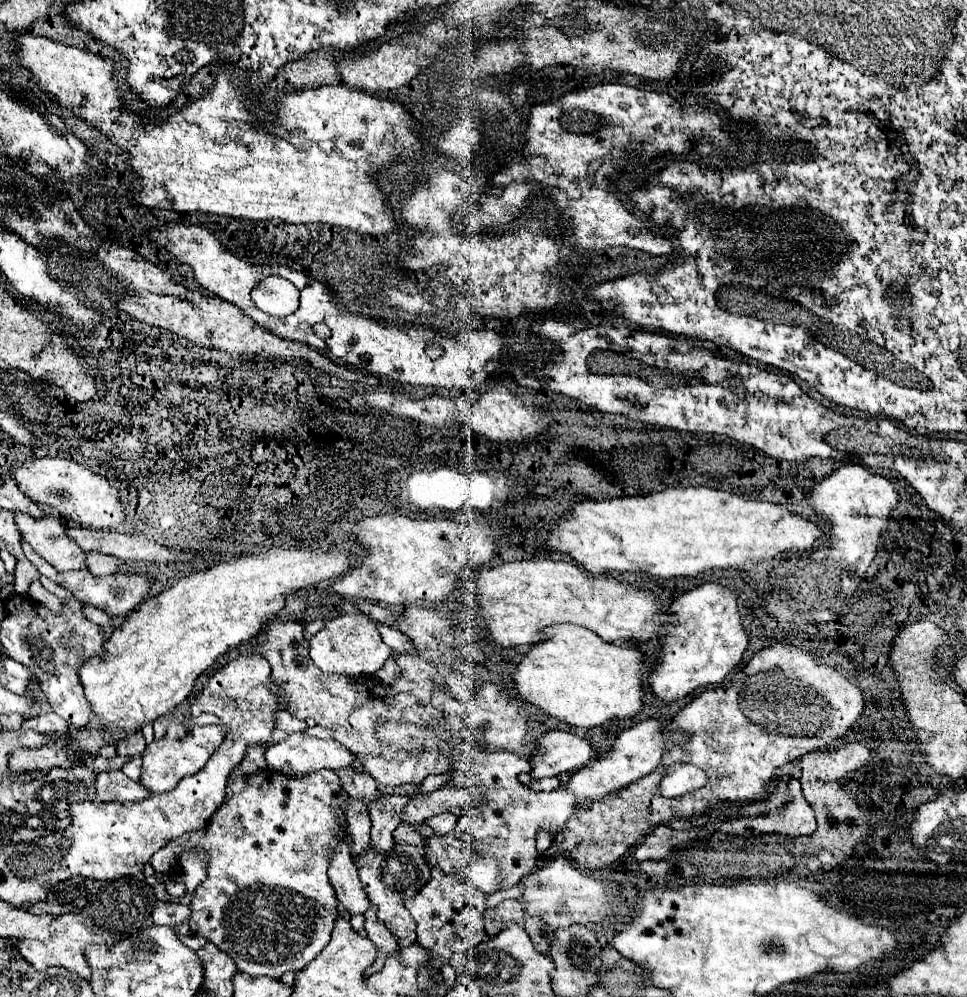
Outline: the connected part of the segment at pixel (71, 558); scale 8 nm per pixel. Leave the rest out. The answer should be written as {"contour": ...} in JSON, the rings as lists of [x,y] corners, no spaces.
{"contour":[[[17,512],[15,522],[23,540],[29,542],[31,548],[55,570],[69,572],[87,568],[87,552],[83,552],[75,540],[69,540],[69,536],[65,536],[65,526],[59,520],[51,516],[35,520],[27,514]]]}

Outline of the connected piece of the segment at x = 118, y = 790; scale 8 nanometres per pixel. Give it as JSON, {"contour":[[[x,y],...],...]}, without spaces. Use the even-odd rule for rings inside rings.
{"contour":[[[121,770],[97,774],[95,788],[97,788],[97,800],[101,802],[129,804],[129,802],[141,802],[151,796],[151,792],[145,790],[141,782],[127,778]]]}

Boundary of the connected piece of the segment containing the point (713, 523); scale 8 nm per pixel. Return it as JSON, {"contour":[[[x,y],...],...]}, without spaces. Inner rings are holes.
{"contour":[[[669,488],[669,490],[663,490],[663,492],[657,492],[657,494],[651,494],[651,496],[625,496],[625,498],[611,498],[611,500],[599,500],[599,502],[593,502],[593,500],[585,500],[581,504],[577,504],[569,514],[567,514],[567,520],[563,520],[563,524],[559,524],[557,528],[553,528],[553,532],[549,534],[547,538],[547,548],[551,550],[559,550],[559,552],[565,552],[565,554],[571,554],[585,570],[589,570],[591,574],[605,574],[605,572],[645,572],[645,574],[651,574],[655,578],[691,578],[691,576],[697,576],[697,574],[703,574],[707,570],[717,570],[717,568],[731,568],[731,566],[739,566],[743,568],[745,564],[769,564],[777,558],[785,558],[785,556],[801,556],[805,552],[811,552],[815,542],[821,540],[823,536],[823,530],[807,520],[805,516],[799,516],[799,514],[793,514],[789,512],[785,506],[781,504],[769,504],[769,502],[755,502],[755,500],[745,500],[737,494],[731,494],[731,492],[723,492],[723,490],[715,490],[715,488]]]}

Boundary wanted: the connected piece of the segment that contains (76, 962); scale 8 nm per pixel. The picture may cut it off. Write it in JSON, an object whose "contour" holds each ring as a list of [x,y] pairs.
{"contour":[[[61,914],[55,924],[53,924],[53,934],[51,940],[41,942],[41,940],[19,940],[15,942],[15,946],[19,948],[21,956],[33,964],[33,968],[37,970],[47,970],[49,966],[63,966],[71,972],[77,972],[81,978],[89,980],[91,972],[89,972],[89,962],[85,960],[85,948],[89,944],[107,944],[113,946],[117,942],[117,938],[113,934],[109,934],[103,928],[97,928],[87,916],[83,914]]]}

